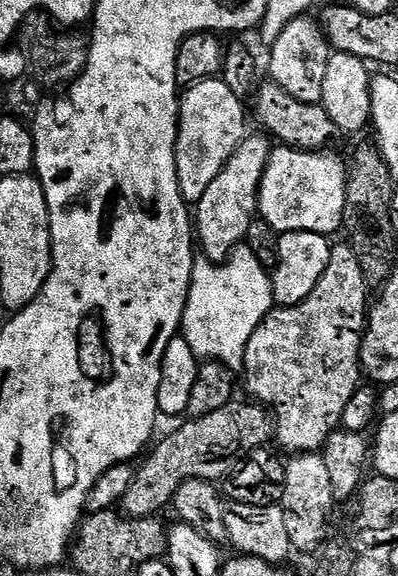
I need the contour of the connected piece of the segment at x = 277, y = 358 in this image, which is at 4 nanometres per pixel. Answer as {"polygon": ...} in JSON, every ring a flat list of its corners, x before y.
{"polygon":[[342,244,342,246,334,245,331,249,331,260,327,264,327,272,323,272,323,276,319,280,319,284,315,284,315,292,311,292,311,296,307,296,305,302,300,302,298,306,287,306,284,308,274,308,259,324,259,328,255,328,255,332,251,336,251,340,245,349,245,364,243,367,243,375,245,374,245,386,250,390,252,397,256,401,268,409,273,410,273,418,275,421,275,436,277,441,288,451,286,453,318,453,329,439,329,450,327,449,327,457,329,467,331,468,331,492,334,499,338,503,345,502,354,497,361,489,361,483,367,477,367,467,371,462,371,442,364,433,351,434,348,432,340,432,341,434,333,434,333,432,341,426,344,409,347,408,348,401,351,400,358,388,363,384,363,367,361,365,361,346,368,323,368,311,371,302,370,287,363,276,363,268,359,264,359,256,355,256,352,246]]}

